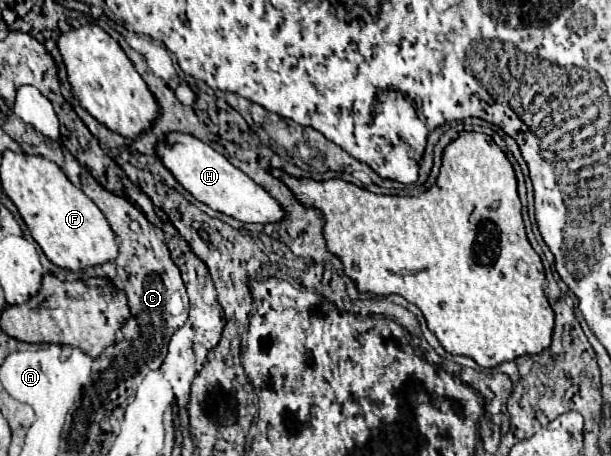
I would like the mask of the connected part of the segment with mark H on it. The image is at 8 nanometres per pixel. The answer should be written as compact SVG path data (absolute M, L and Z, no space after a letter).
M168 133L168 137L160 141L156 153L162 165L178 179L178 183L196 201L206 203L210 209L230 215L242 223L276 223L282 219L284 211L278 201L204 141L186 133Z

